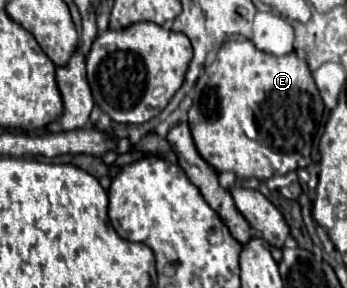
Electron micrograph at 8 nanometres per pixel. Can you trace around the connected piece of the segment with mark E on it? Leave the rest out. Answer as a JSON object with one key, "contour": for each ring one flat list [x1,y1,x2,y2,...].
{"contour":[[229,39,197,81,191,97,193,105,189,109,189,121,195,147,199,155,219,173,231,171,239,177,255,177,263,181,271,175,285,175,311,163,313,137,323,119,325,105,307,61,299,59,295,51,283,57,273,57,269,53,261,53,249,39]]}

